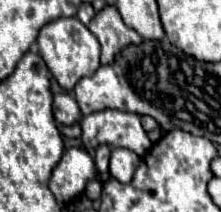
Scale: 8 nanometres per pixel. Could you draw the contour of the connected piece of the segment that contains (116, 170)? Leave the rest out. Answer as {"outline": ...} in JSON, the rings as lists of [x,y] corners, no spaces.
{"outline":[[[114,147],[112,149],[112,157],[110,157],[110,167],[108,167],[110,169],[110,177],[118,179],[120,183],[130,183],[138,163],[140,163],[140,157],[134,151]]]}

